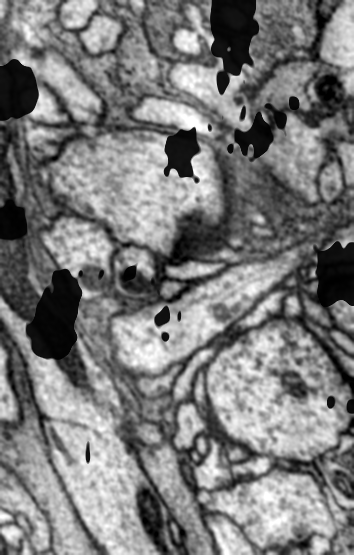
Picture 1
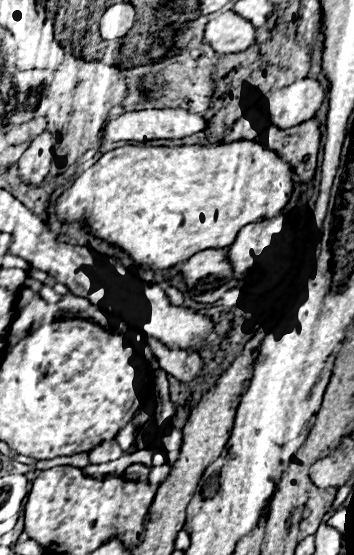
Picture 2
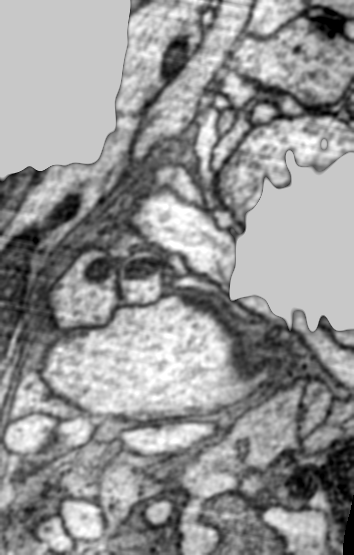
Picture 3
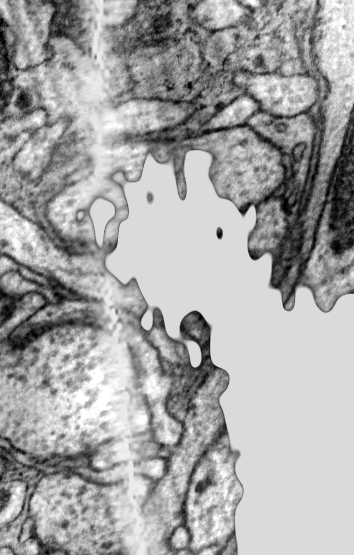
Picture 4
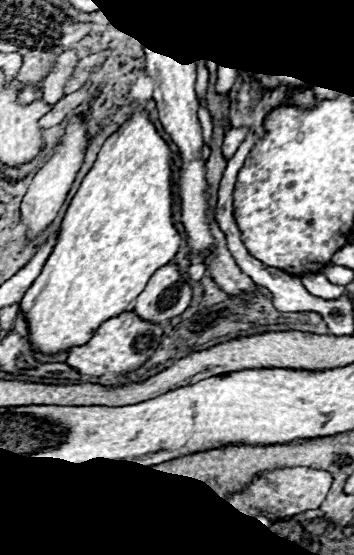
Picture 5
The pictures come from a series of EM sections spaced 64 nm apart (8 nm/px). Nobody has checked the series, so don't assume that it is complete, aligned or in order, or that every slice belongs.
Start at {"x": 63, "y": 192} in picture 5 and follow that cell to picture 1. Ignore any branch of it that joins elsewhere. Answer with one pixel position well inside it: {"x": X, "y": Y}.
{"x": 168, "y": 114}

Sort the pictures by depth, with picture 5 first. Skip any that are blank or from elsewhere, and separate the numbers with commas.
5, 4, 2, 3, 1

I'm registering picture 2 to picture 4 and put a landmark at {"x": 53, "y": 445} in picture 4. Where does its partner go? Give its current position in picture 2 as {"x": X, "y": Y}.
{"x": 48, "y": 441}

